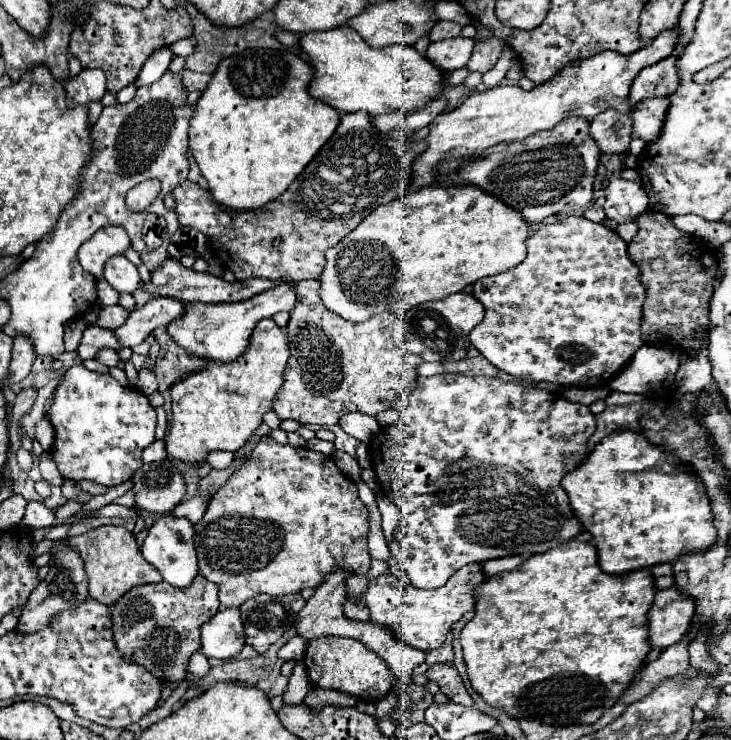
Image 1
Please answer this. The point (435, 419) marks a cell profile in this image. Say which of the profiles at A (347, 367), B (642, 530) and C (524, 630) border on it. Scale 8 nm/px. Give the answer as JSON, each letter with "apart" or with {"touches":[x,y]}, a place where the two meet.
{"A":{"touches":[416,385]},"B":{"touches":[568,495]},"C":{"touches":[549,548]}}

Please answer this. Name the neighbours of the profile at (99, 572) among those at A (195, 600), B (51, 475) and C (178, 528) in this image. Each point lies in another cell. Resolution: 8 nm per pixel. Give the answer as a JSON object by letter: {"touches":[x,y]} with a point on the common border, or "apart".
{"A":{"touches":[135,587]},"B":"apart","C":{"touches":[151,564]}}

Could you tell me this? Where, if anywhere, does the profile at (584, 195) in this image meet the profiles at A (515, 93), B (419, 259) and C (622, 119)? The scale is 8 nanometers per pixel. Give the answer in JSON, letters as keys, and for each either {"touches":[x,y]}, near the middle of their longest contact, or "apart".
{"A":{"touches":[505,141]},"B":{"touches":[496,198]},"C":{"touches":[593,139]}}

